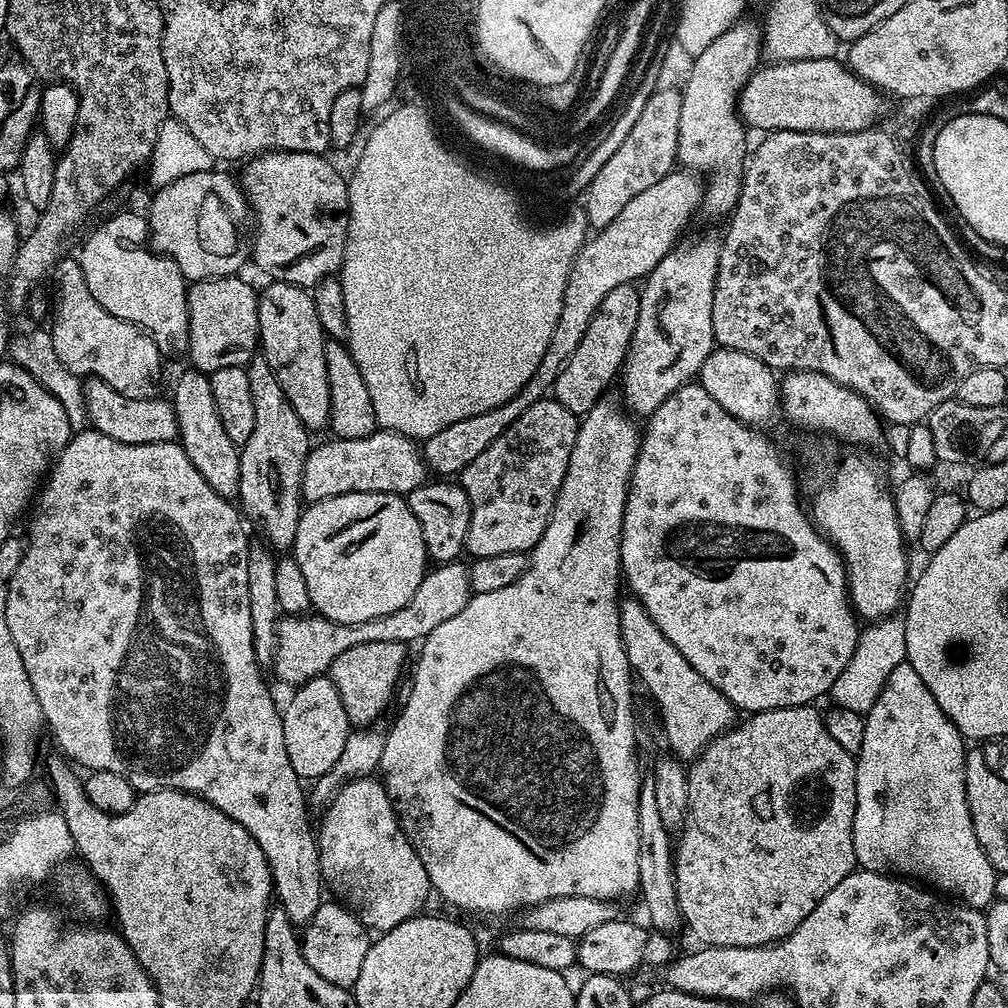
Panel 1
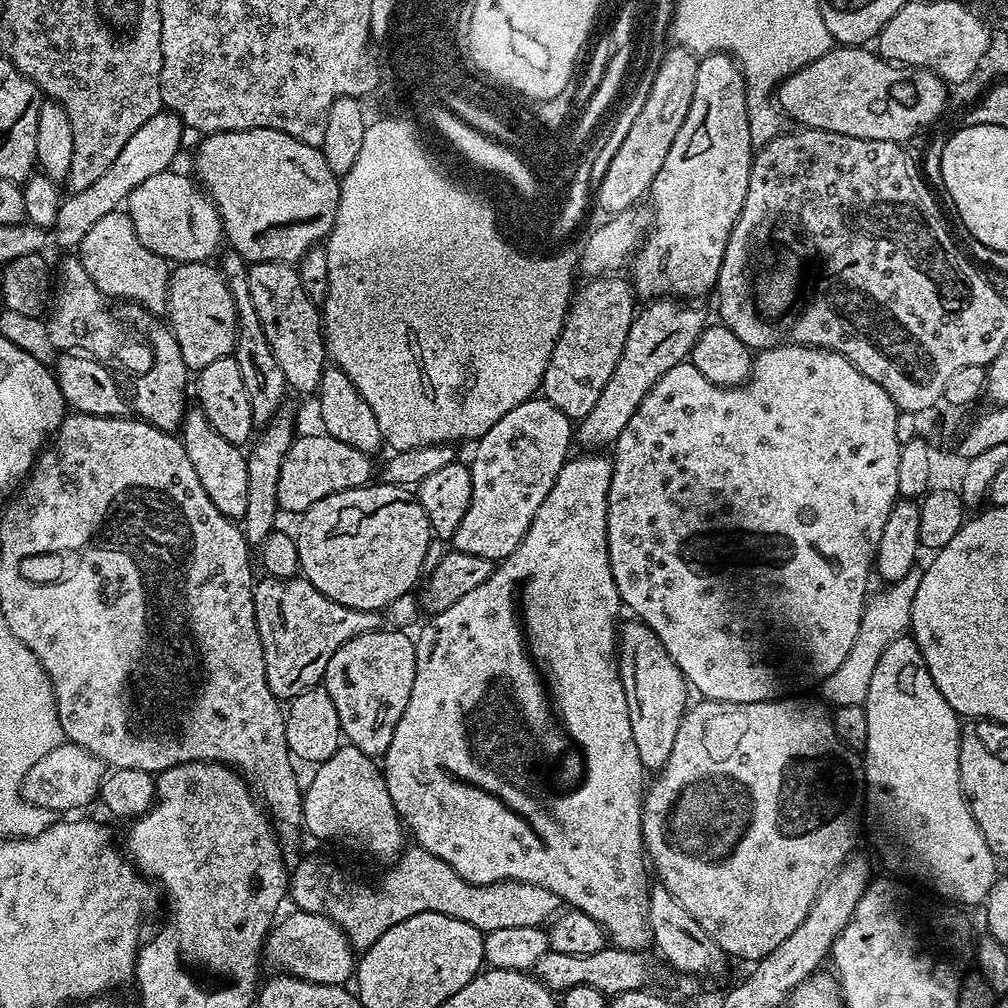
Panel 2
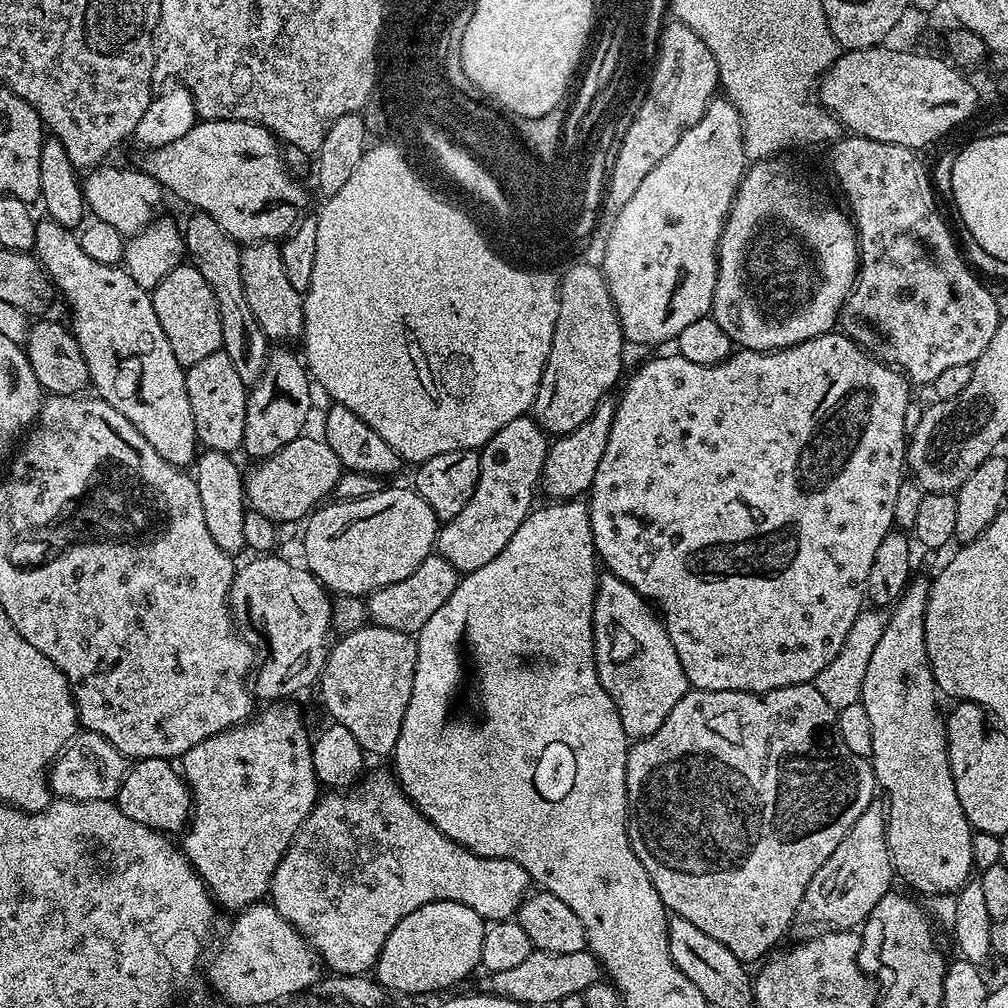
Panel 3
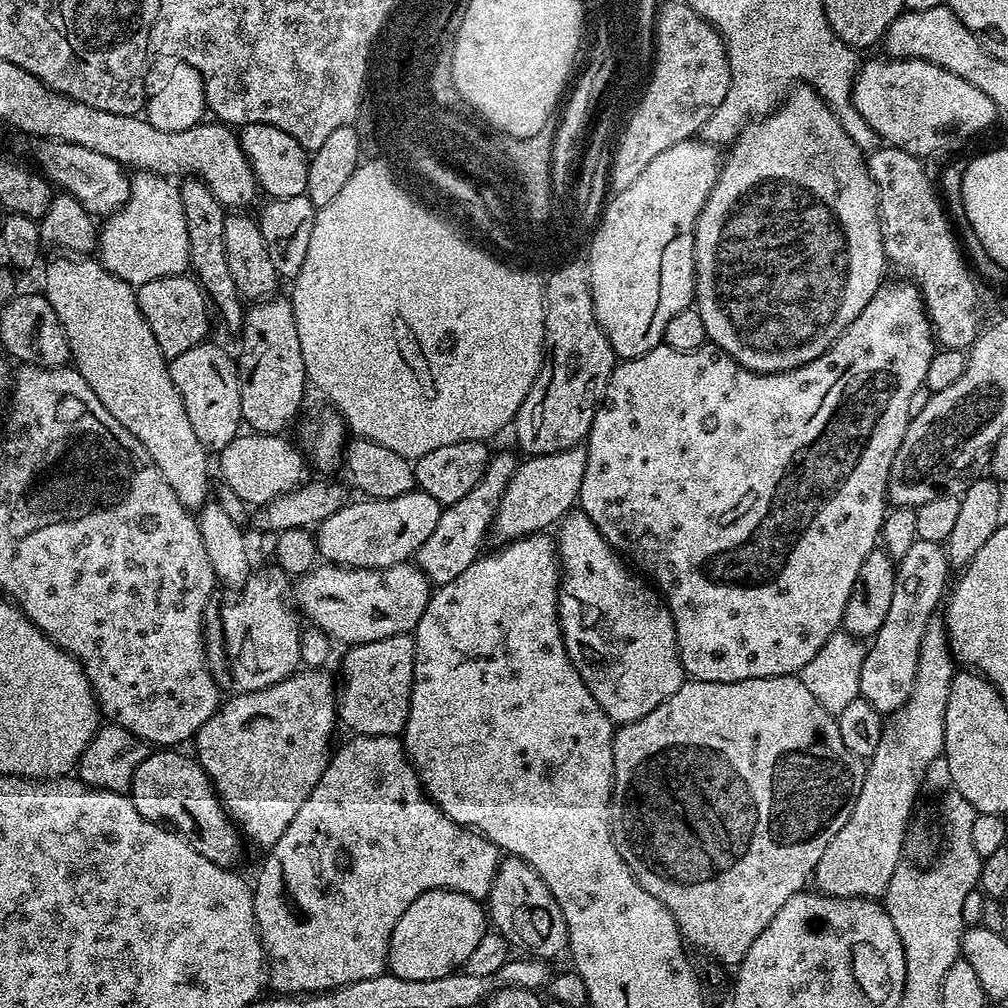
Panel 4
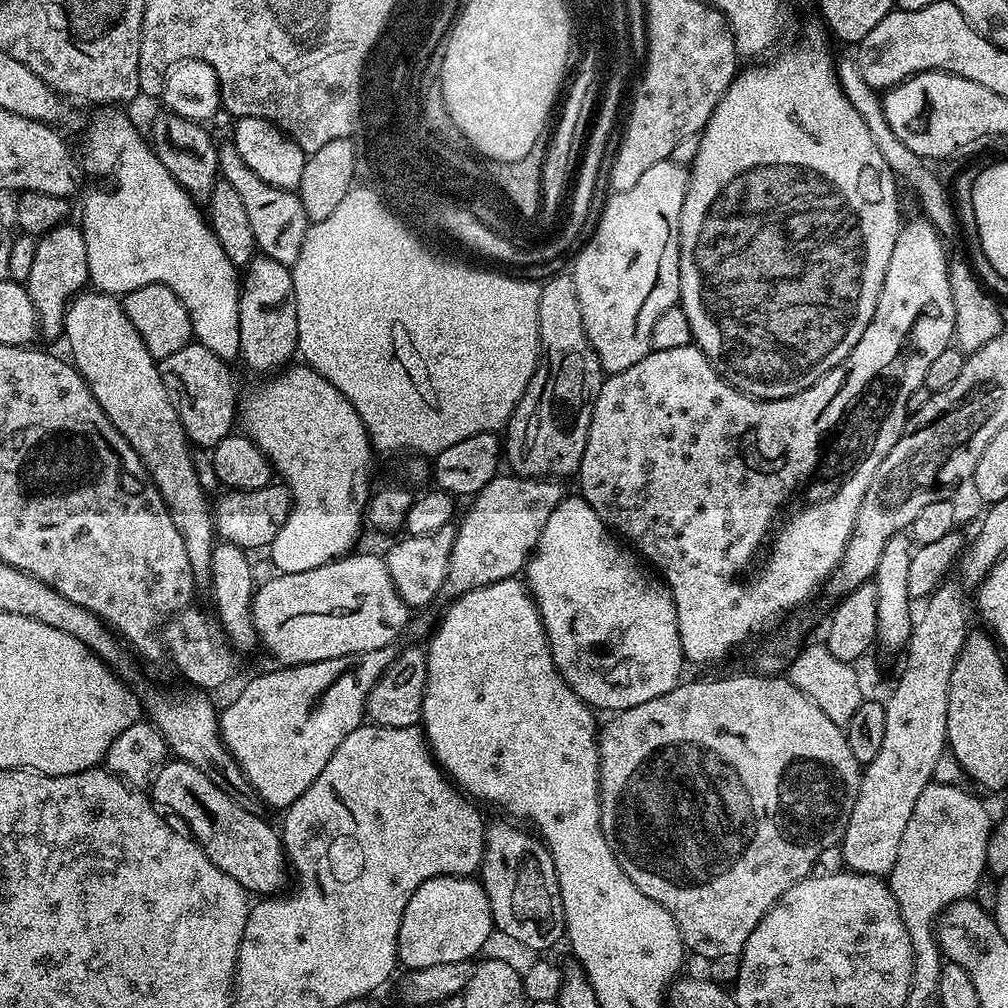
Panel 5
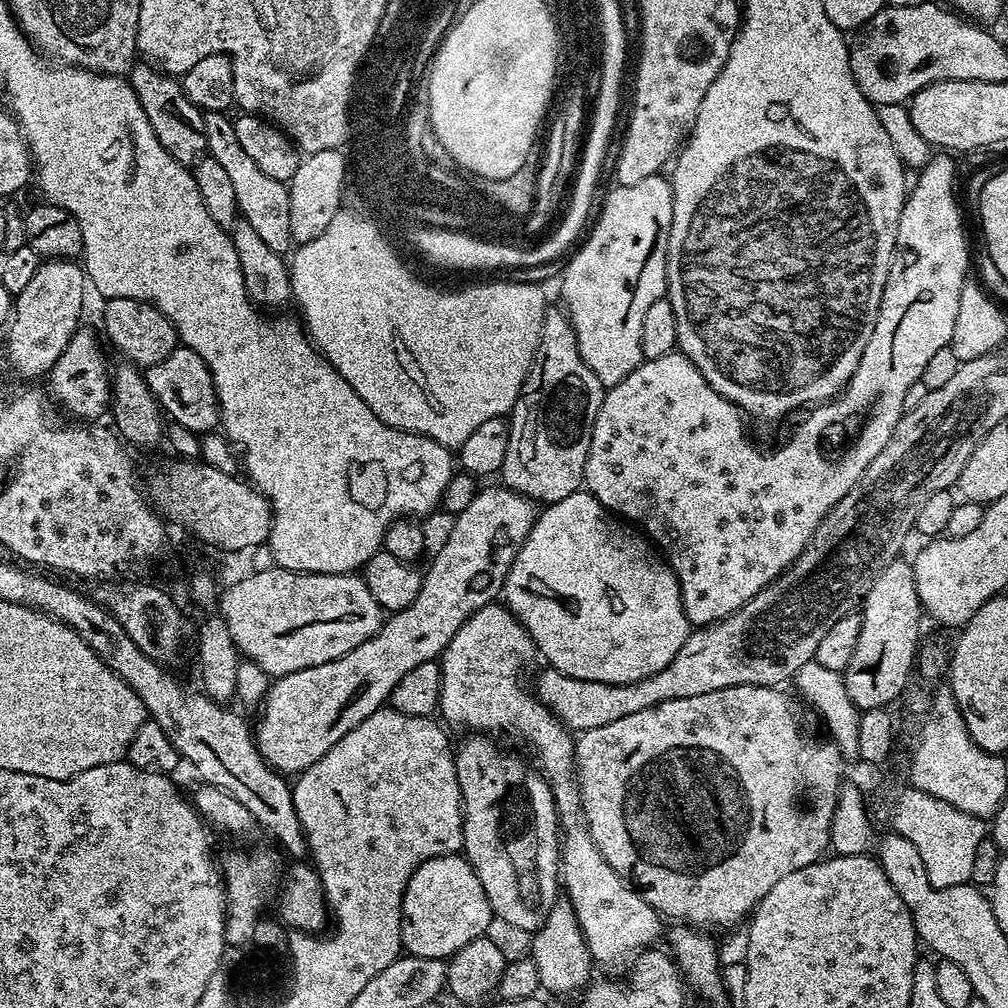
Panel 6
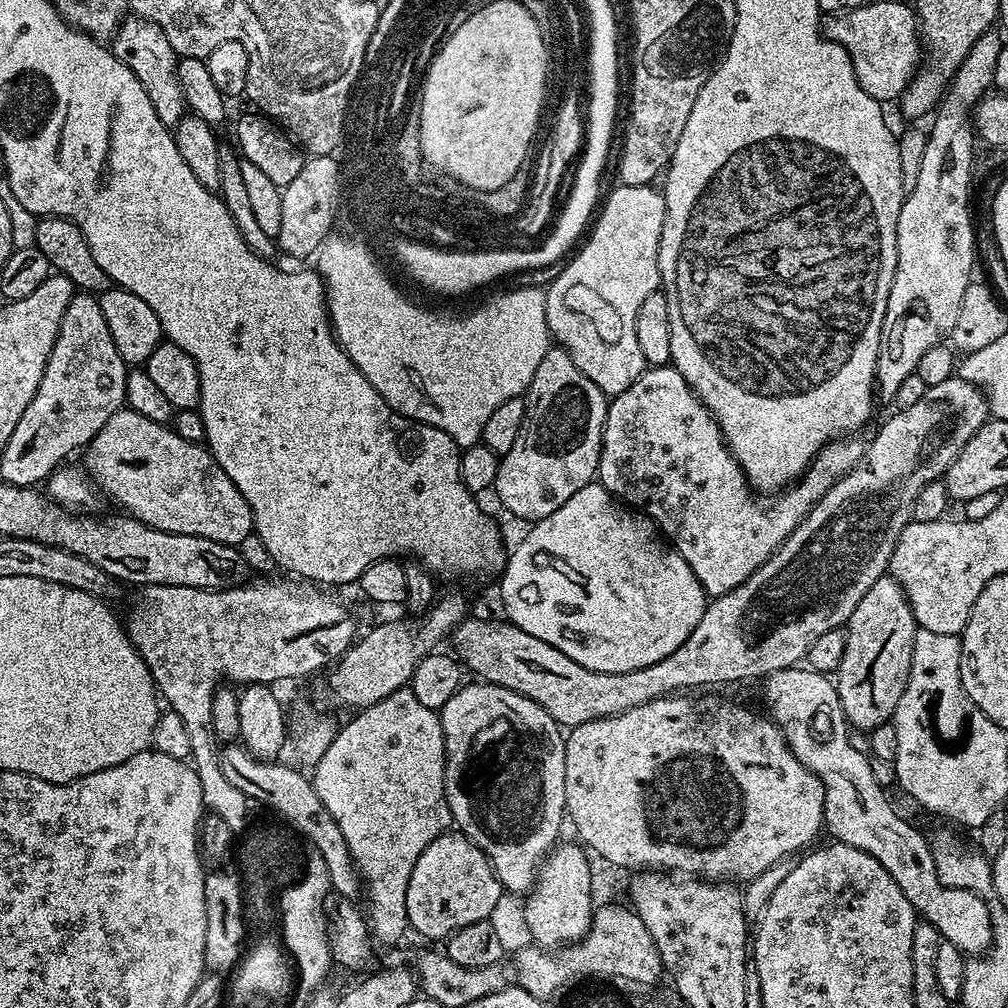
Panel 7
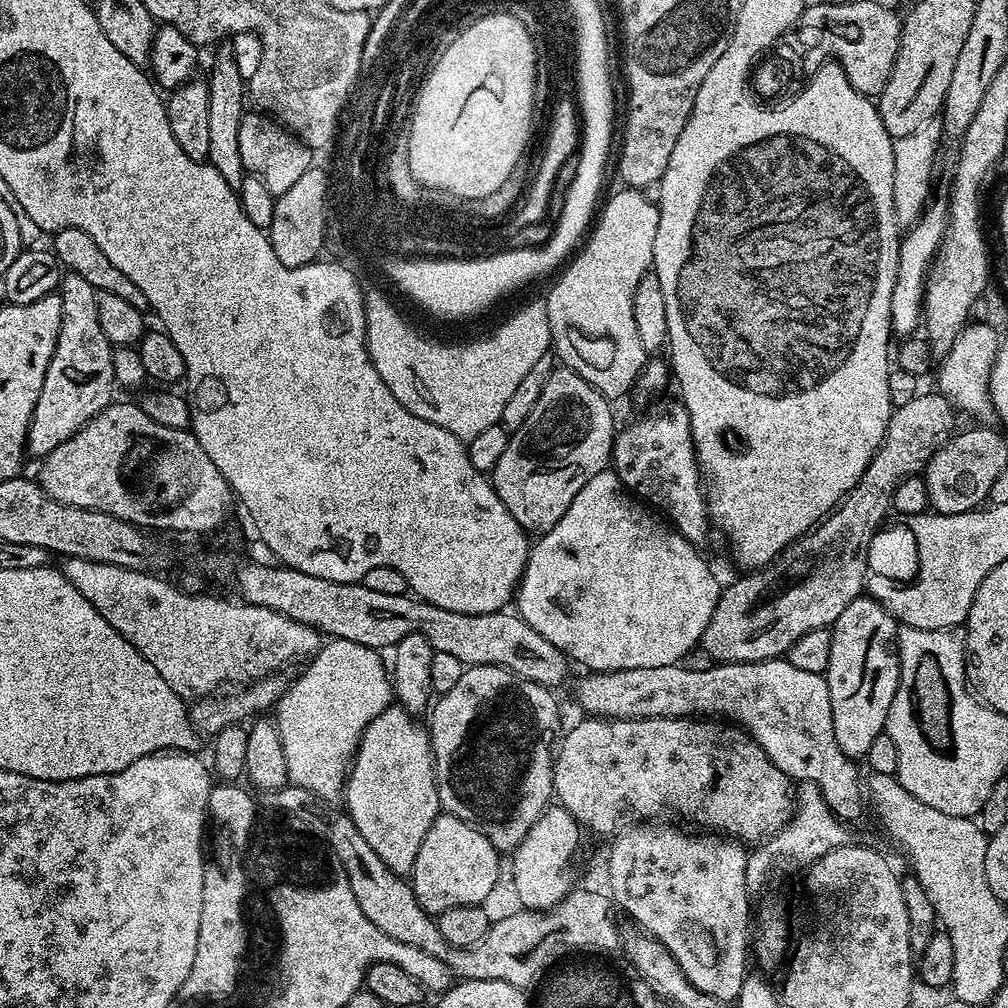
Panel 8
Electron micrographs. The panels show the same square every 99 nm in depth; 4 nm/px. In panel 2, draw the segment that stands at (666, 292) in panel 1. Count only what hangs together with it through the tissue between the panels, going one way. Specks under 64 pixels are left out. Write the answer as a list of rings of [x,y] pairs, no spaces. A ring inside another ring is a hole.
[[[656,298],[645,304],[648,305],[645,308],[643,305],[633,315],[626,342],[622,346],[622,358],[618,358],[614,374],[610,374],[610,382],[606,382],[602,394],[598,394],[594,410],[590,410],[590,414],[575,425],[574,440],[584,447],[581,449],[604,450],[604,447],[607,449],[615,445],[618,434],[626,430],[626,422],[634,418],[634,410],[642,406],[642,398],[650,394],[654,382],[691,357],[694,342],[698,342],[700,332],[706,326],[703,314],[696,308],[687,308],[684,305],[687,303],[672,298]]]

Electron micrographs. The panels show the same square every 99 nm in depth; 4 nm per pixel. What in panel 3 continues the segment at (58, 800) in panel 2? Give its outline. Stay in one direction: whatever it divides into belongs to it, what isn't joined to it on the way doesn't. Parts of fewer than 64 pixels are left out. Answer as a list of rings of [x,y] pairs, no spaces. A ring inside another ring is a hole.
[[[84,730],[73,737],[71,743],[55,758],[49,768],[49,789],[61,799],[78,801],[113,801],[125,774],[130,767],[129,759],[100,734]]]

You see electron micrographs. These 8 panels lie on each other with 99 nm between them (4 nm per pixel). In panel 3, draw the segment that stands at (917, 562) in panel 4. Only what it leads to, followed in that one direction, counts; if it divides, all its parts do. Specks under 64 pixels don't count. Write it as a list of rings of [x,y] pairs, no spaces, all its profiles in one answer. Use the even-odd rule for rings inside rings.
[[[917,575],[915,578],[909,579],[907,586],[904,587],[904,592],[900,595],[899,600],[891,605],[888,612],[888,621],[886,622],[886,630],[882,630],[882,638],[878,641],[878,646],[874,646],[874,654],[870,654],[870,662],[866,666],[866,678],[862,678],[862,694],[860,695],[860,703],[866,706],[866,714],[870,717],[870,727],[874,729],[874,750],[870,757],[872,761],[872,773],[876,776],[876,782],[881,793],[885,792],[888,795],[886,799],[886,815],[888,818],[888,849],[892,855],[892,870],[897,877],[900,876],[913,888],[911,891],[925,892],[928,898],[938,896],[947,896],[956,894],[962,887],[973,879],[972,874],[972,836],[974,837],[974,829],[968,823],[966,814],[962,810],[962,802],[958,802],[958,790],[954,790],[954,778],[950,770],[950,762],[948,761],[948,729],[946,727],[945,717],[940,716],[940,712],[936,709],[936,696],[938,697],[938,689],[936,681],[932,678],[932,667],[928,661],[926,654],[926,606],[928,605],[928,595],[932,589],[929,577]]]

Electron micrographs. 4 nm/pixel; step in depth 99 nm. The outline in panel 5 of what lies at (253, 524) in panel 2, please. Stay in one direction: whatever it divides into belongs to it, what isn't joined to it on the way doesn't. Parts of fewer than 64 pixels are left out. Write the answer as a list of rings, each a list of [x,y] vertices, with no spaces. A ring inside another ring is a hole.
[[[257,254],[243,269],[238,302],[240,327],[239,359],[252,372],[276,374],[289,363],[298,349],[298,306],[294,298],[294,278],[289,265]]]

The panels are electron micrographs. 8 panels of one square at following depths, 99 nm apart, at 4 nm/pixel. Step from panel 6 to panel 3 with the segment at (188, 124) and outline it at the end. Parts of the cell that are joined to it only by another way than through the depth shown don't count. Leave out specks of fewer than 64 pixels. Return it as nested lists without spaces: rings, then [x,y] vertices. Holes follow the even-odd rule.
[[[193,211],[191,215],[182,224],[184,251],[198,274],[206,278],[210,290],[214,290],[214,302],[218,302],[218,319],[222,322],[222,350],[230,362],[234,362],[234,370],[238,370],[238,378],[242,378],[244,385],[254,385],[268,361],[270,341],[258,318],[254,318],[250,305],[246,303],[246,290],[242,290],[241,245],[204,212]]]

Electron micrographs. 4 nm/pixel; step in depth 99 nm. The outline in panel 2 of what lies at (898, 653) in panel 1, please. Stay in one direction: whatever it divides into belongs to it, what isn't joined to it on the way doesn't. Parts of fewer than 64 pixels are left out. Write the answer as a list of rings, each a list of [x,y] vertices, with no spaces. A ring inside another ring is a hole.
[[[914,567],[910,570],[910,574],[906,574],[906,578],[898,578],[885,583],[881,592],[873,591],[867,597],[862,622],[858,626],[858,638],[854,642],[850,654],[846,654],[846,662],[842,662],[842,666],[838,666],[838,670],[834,670],[834,674],[821,680],[818,685],[818,691],[821,692],[819,695],[833,709],[864,703],[866,694],[870,690],[870,678],[874,675],[874,666],[878,666],[878,658],[882,658],[882,654],[886,650],[886,646],[890,646],[890,642],[894,642],[899,636],[905,635],[909,631],[914,594],[918,594],[918,582],[922,582],[923,573],[923,567]]]

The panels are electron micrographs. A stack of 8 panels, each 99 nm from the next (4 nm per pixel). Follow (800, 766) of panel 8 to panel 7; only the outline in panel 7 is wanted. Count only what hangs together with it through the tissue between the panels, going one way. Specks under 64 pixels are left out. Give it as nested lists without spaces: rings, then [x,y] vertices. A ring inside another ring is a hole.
[[[797,666],[770,674],[763,684],[764,704],[768,707],[767,715],[784,735],[784,741],[787,742],[788,749],[792,751],[794,758],[798,758],[798,762],[802,762],[802,766],[806,766],[806,770],[813,772],[822,782],[824,828],[832,835],[829,837],[835,843],[854,846],[870,854],[870,858],[878,858],[878,862],[882,862],[882,867],[886,869],[886,874],[890,874],[890,878],[898,882],[898,890],[906,894],[906,902],[910,902],[917,917],[936,927],[940,931],[941,940],[948,940],[954,946],[958,946],[960,952],[972,958],[987,952],[992,946],[991,920],[987,901],[970,890],[958,890],[941,884],[936,863],[933,860],[933,847],[910,821],[903,820],[896,814],[895,806],[888,801],[888,796],[884,793],[875,770],[872,769],[873,761],[861,749],[853,747],[850,725],[844,716],[835,683],[825,673],[813,672],[808,666]]]

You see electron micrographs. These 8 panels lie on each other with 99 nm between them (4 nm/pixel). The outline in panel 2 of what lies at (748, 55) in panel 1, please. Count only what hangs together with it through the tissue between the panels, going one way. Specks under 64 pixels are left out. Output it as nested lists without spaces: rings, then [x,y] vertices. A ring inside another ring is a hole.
[[[714,52],[705,55],[698,63],[698,78],[694,78],[694,98],[690,102],[690,110],[686,110],[686,122],[682,122],[682,130],[674,138],[674,146],[670,146],[670,154],[666,154],[666,162],[662,162],[662,170],[658,170],[658,178],[654,178],[650,189],[652,196],[652,229],[648,237],[643,237],[638,251],[630,261],[632,276],[630,283],[635,295],[648,296],[644,298],[688,298],[684,296],[704,296],[713,291],[718,278],[718,270],[722,266],[722,258],[726,252],[726,242],[736,225],[738,214],[742,214],[742,202],[746,202],[746,190],[750,186],[750,170],[752,169],[752,157],[754,145],[750,138],[750,122],[748,121],[748,98],[744,75],[740,73],[740,65],[731,56]]]

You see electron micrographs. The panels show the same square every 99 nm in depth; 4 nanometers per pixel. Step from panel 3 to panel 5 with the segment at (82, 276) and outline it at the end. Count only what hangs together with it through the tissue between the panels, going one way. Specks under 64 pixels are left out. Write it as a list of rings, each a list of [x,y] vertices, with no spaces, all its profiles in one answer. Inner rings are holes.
[[[85,290],[72,299],[64,315],[62,336],[68,339],[68,348],[72,351],[71,363],[80,371],[98,406],[102,406],[106,418],[114,422],[114,430],[118,430],[118,434],[122,434],[122,438],[134,446],[138,458],[142,458],[154,486],[158,486],[158,494],[162,494],[162,502],[170,514],[170,522],[174,522],[174,530],[178,530],[178,534],[182,534],[182,542],[186,542],[186,558],[190,558],[190,570],[196,579],[197,589],[207,589],[212,582],[212,550],[218,540],[216,525],[212,522],[210,496],[202,490],[202,482],[198,482],[190,441],[178,418],[178,410],[174,410],[174,402],[170,402],[170,394],[166,394],[166,386],[162,386],[159,363],[152,357],[150,350],[146,350],[146,344],[142,342],[138,330],[134,330],[130,318],[126,318],[123,303],[117,297],[107,296],[105,292]]]

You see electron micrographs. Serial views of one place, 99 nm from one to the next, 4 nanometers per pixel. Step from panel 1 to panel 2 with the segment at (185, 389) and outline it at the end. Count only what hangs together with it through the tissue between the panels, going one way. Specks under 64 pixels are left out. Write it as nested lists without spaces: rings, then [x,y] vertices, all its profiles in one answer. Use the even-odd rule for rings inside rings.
[[[192,406],[185,411],[182,425],[182,443],[194,466],[194,474],[206,492],[206,498],[213,503],[217,511],[230,520],[239,521],[246,510],[246,490],[248,489],[248,457],[237,445],[226,442],[204,416],[203,410]]]

